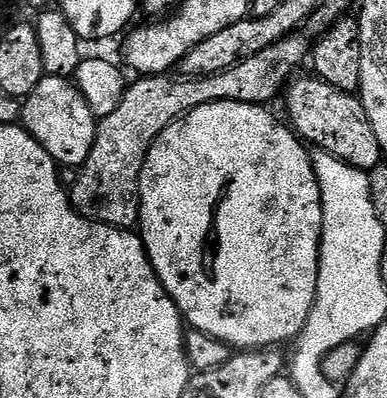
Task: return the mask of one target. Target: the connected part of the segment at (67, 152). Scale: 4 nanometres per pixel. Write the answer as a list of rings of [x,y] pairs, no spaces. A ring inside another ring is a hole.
[[[45,75],[36,89],[23,100],[20,123],[55,163],[76,169],[87,159],[95,143],[98,118],[70,79]]]

